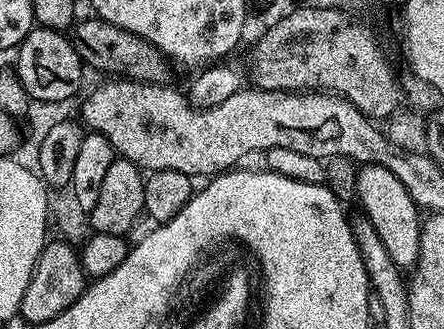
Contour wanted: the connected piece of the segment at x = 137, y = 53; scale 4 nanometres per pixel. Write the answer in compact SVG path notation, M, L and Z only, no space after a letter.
M97 17L89 18L90 19L84 20L83 23L81 20L81 22L79 22L72 31L72 42L74 46L77 47L78 56L82 59L83 64L85 64L87 68L95 67L98 71L114 71L110 73L113 73L118 77L135 80L139 83L161 83L166 85L171 82L171 60L156 45L152 45L144 37L140 37L131 31L120 29L108 21L104 21Z

